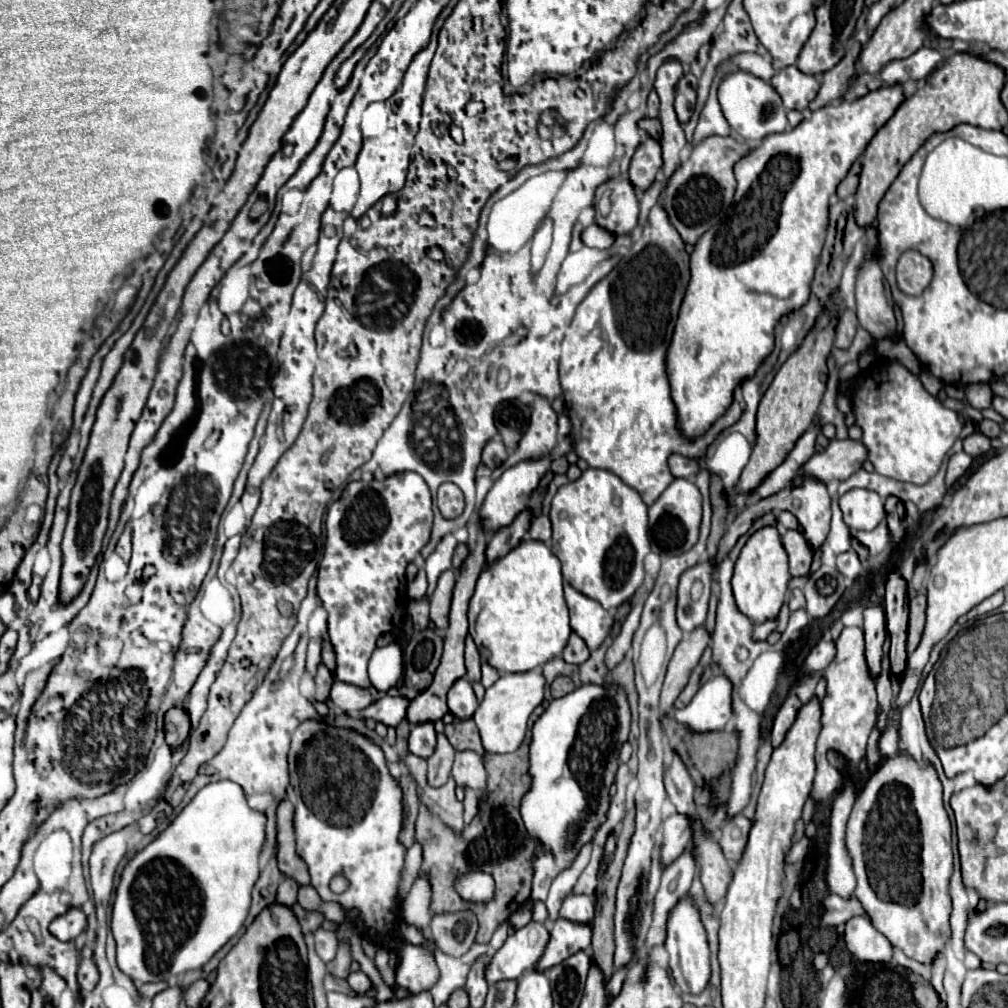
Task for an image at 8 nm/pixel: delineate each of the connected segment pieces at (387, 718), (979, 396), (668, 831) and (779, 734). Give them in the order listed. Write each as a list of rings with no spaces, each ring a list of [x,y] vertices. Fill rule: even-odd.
[[[381,694],[369,708],[363,710],[363,716],[383,722],[385,726],[397,726],[405,718],[409,702],[411,700],[407,700],[403,694],[397,694],[397,696]]]
[[[969,384],[969,386],[965,386],[964,392],[973,408],[983,410],[983,408],[991,406],[993,392],[991,392],[989,384]]]
[[[675,812],[663,824],[663,842],[659,850],[661,868],[669,866],[677,856],[681,856],[681,852],[689,846],[689,842],[691,842],[691,820]]]
[[[795,694],[789,696],[789,698],[783,702],[781,710],[779,710],[777,716],[775,716],[773,730],[771,730],[771,744],[773,744],[773,748],[777,748],[777,746],[785,740],[785,736],[787,736],[789,728],[793,726],[793,722],[795,722],[797,712],[799,712],[801,706],[803,706],[803,704],[801,704],[801,700],[799,700]]]

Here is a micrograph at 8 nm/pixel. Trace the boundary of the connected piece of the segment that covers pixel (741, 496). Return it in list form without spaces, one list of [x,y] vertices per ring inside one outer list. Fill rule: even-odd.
[[[833,312],[833,320],[825,330],[821,332],[811,330],[805,336],[803,344],[797,348],[797,352],[793,352],[785,360],[785,364],[777,370],[771,386],[763,394],[757,410],[757,440],[751,450],[751,460],[743,468],[735,488],[725,490],[729,504],[743,508],[747,504],[747,492],[763,484],[763,476],[767,476],[767,472],[773,472],[787,458],[787,452],[791,452],[791,444],[795,444],[795,440],[799,440],[799,436],[803,436],[803,432],[813,424],[825,392],[825,382],[827,382],[825,360],[833,348],[835,316],[837,312]]]

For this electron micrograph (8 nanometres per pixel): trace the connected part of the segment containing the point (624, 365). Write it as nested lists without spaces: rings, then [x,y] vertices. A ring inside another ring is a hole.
[[[657,202],[643,226],[641,238],[629,248],[623,260],[601,280],[597,282],[585,300],[577,306],[577,314],[565,334],[563,352],[559,362],[559,378],[565,396],[567,416],[571,418],[571,438],[579,458],[591,468],[605,468],[617,474],[627,486],[635,488],[645,504],[653,504],[661,492],[671,484],[673,476],[667,466],[667,456],[679,452],[689,458],[703,456],[707,446],[715,436],[739,420],[741,406],[733,398],[733,404],[723,416],[719,416],[711,428],[689,440],[677,428],[675,402],[671,400],[671,386],[667,384],[667,346],[675,330],[675,320],[683,302],[683,292],[687,292],[689,274],[689,254],[685,252],[685,242],[675,232],[671,220],[667,220],[667,210]]]

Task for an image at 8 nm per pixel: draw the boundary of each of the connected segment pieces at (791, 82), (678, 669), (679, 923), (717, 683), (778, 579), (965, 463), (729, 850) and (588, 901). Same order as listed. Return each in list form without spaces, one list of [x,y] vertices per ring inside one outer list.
[[[787,66],[779,70],[771,78],[771,84],[781,94],[785,108],[799,110],[799,112],[809,106],[809,102],[817,96],[821,86],[815,76],[807,76],[805,72],[799,72],[799,68],[795,66]]]
[[[695,628],[689,636],[689,640],[681,640],[679,646],[675,648],[675,654],[669,662],[667,668],[667,676],[665,676],[665,684],[663,684],[663,692],[661,692],[661,710],[663,714],[671,714],[673,712],[673,702],[679,696],[679,692],[683,690],[683,686],[689,680],[691,670],[697,666],[705,646],[709,644],[711,636],[707,634],[705,628]]]
[[[683,896],[675,908],[669,912],[667,918],[667,940],[665,948],[669,952],[669,970],[675,980],[675,984],[687,992],[687,994],[701,994],[711,978],[711,964],[709,964],[709,944],[707,944],[707,932],[701,922],[699,908],[695,908],[695,902],[691,896]]]
[[[717,674],[699,688],[689,706],[675,710],[673,718],[681,724],[687,724],[695,732],[723,730],[733,716],[731,690],[731,680],[727,680],[723,674]]]
[[[767,526],[767,528],[757,530],[743,546],[743,550],[735,562],[735,572],[733,572],[733,580],[731,580],[733,596],[735,596],[739,612],[743,612],[755,624],[775,620],[785,602],[789,578],[791,578],[791,574],[789,574],[789,566],[787,566],[787,554],[779,540],[777,528]]]
[[[957,452],[949,458],[949,466],[947,466],[947,476],[945,476],[945,482],[947,486],[951,486],[959,476],[965,474],[965,470],[971,466],[973,458],[967,454],[967,452]]]
[[[743,814],[733,816],[731,820],[727,820],[721,828],[721,836],[719,836],[719,846],[725,854],[727,860],[731,862],[739,862],[741,852],[747,844],[747,834],[751,828],[751,820],[747,820]]]
[[[569,894],[565,896],[561,910],[561,918],[573,920],[573,922],[589,922],[593,920],[593,898],[587,894]]]

